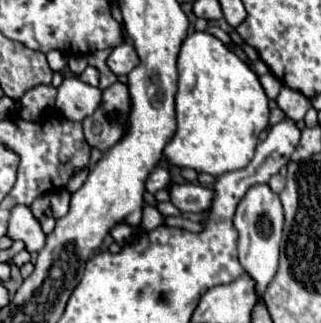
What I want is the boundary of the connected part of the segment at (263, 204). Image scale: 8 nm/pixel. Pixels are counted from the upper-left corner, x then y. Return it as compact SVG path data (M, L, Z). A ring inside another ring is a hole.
M267 183L253 185L241 199L233 225L239 231L239 261L245 273L257 281L257 291L263 295L265 287L269 285L277 271L279 259L279 243L283 231L283 207L279 195L273 193L273 189Z

